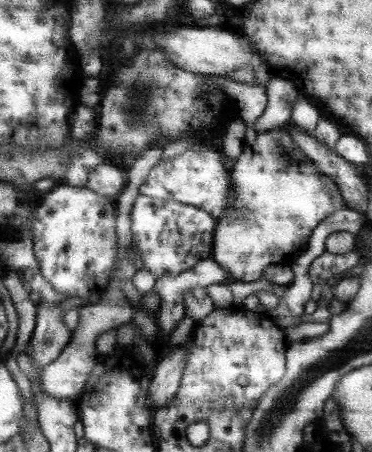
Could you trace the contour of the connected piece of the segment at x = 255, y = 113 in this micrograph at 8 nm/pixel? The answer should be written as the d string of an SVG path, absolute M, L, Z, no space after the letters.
M209 76L217 85L220 85L237 103L240 110L239 118L245 122L244 144L252 144L257 133L252 129L253 124L266 111L269 103L267 87L264 85L249 85L234 82L225 76Z

